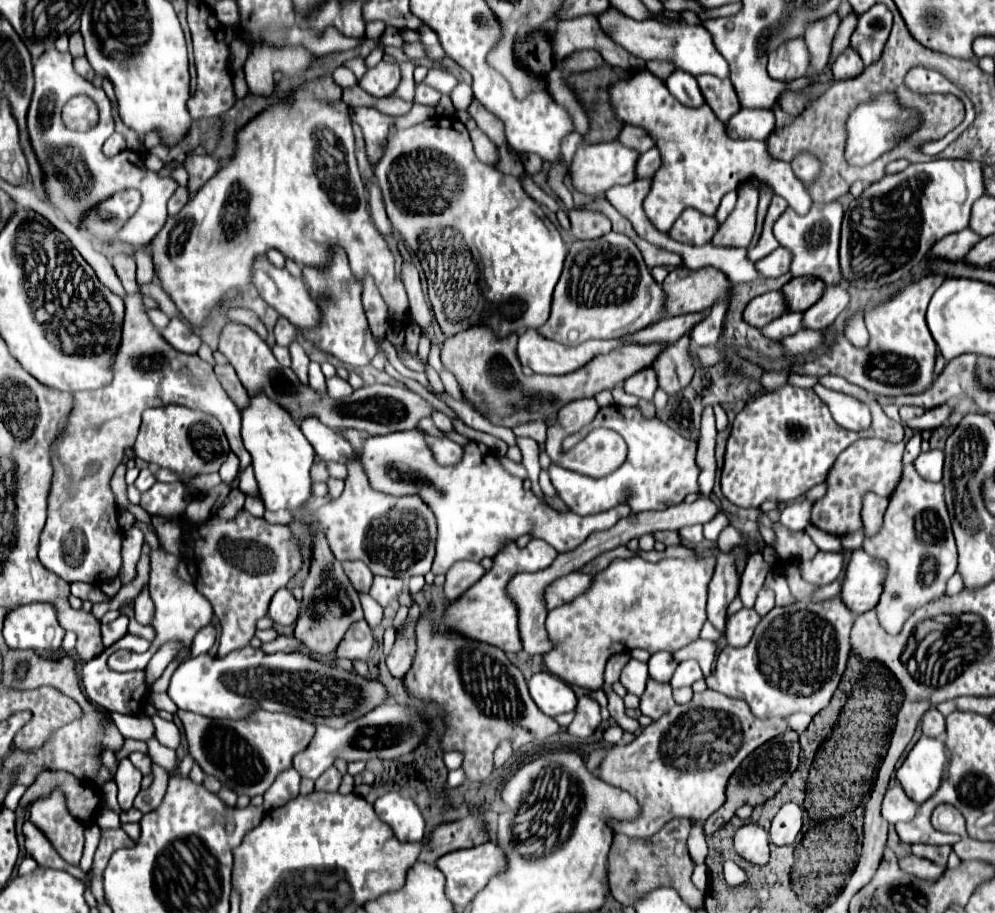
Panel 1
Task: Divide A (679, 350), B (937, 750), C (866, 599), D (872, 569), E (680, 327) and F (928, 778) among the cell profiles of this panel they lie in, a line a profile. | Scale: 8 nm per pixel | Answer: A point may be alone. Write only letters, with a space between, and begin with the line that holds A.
A
B F
C D
E

